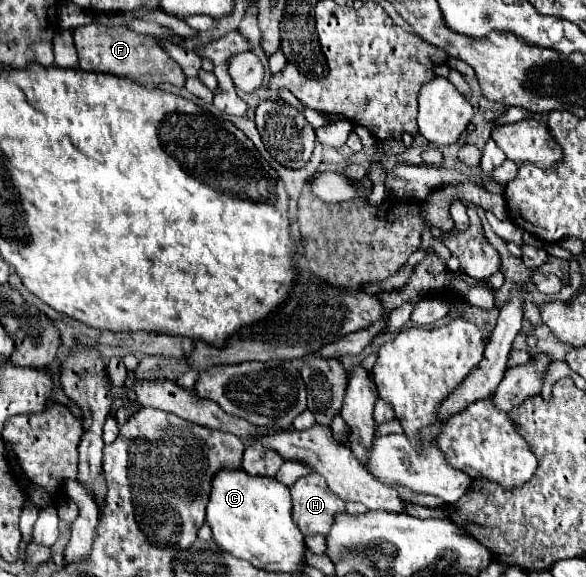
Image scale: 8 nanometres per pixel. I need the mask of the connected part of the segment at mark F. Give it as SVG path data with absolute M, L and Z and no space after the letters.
M98 24L80 26L74 30L74 46L78 50L78 62L82 70L98 70L98 72L110 72L116 76L128 76L142 84L154 82L154 84L172 84L176 88L184 86L184 72L150 36L138 34L130 28L116 26L106 28Z

